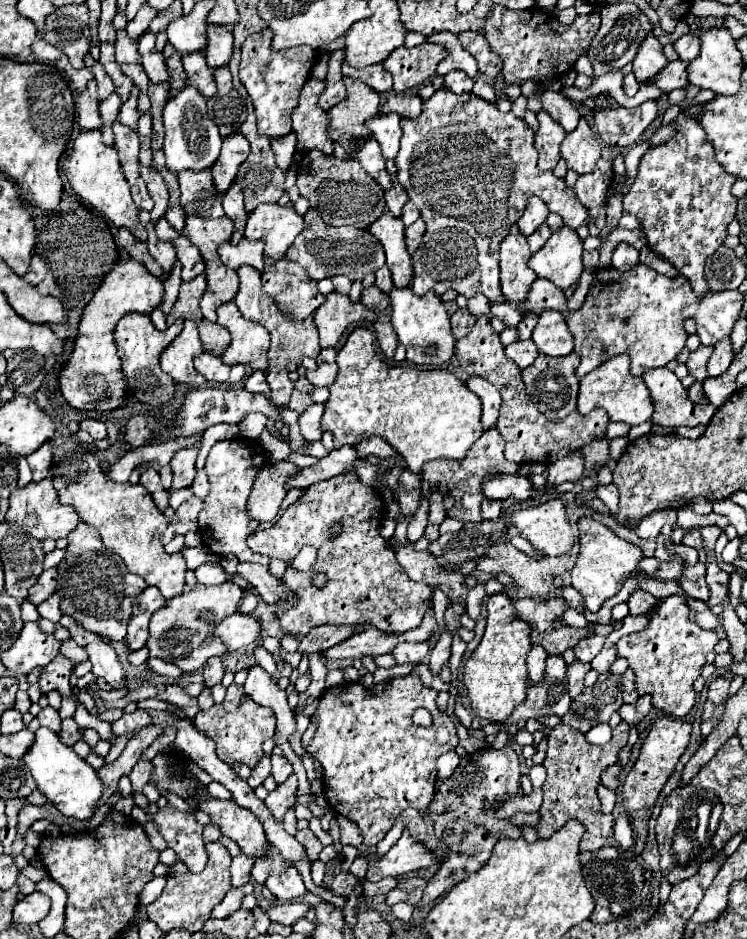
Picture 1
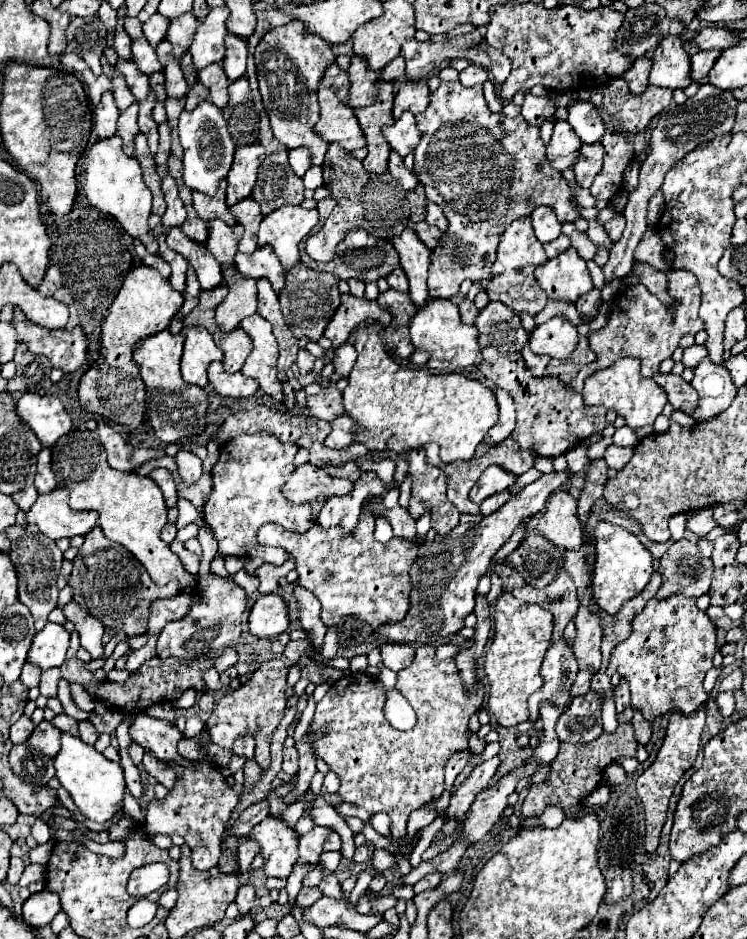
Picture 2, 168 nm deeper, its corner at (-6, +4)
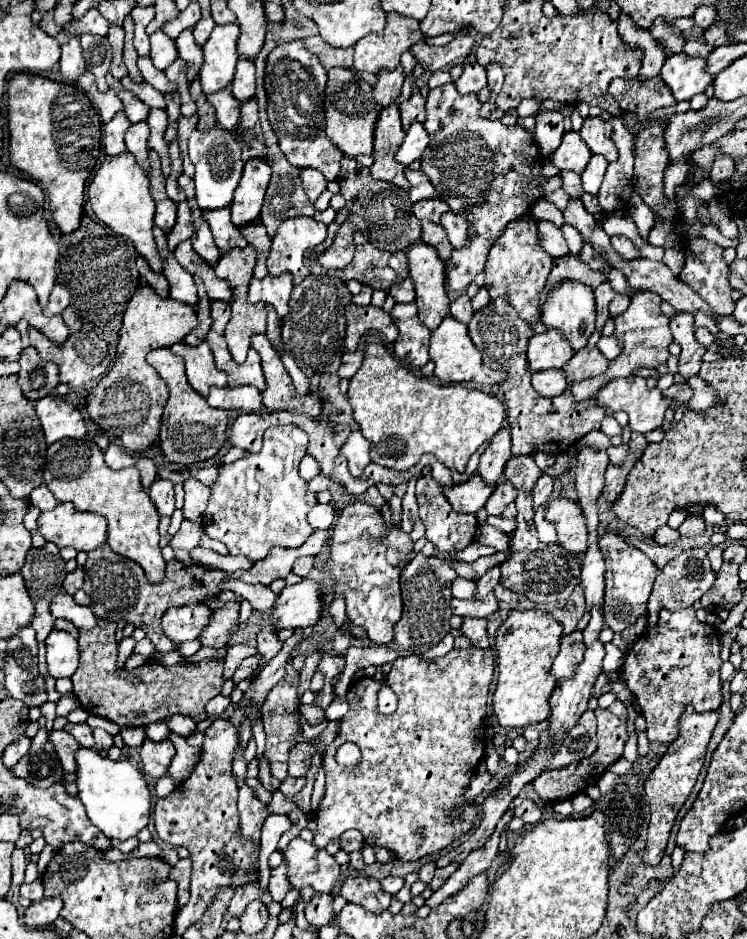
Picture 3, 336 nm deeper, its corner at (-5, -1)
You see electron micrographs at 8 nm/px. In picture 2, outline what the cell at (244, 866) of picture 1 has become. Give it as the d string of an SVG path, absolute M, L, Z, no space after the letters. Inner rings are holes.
M252 885L240 887L238 897L236 897L236 905L238 905L238 913L240 913L240 915L246 915L246 913L250 913L250 911L256 907L254 887L252 887Z

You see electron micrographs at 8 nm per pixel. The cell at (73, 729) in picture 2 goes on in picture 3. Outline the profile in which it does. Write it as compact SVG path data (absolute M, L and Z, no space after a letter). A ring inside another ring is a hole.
M69 724L63 728L65 732L69 732L81 746L85 748L93 748L93 734L91 734L91 728L87 724Z

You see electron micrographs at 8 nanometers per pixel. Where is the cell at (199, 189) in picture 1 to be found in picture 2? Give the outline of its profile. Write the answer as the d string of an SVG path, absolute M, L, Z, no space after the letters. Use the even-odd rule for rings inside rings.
M222 181L218 193L214 197L208 197L208 195L200 195L198 191L192 193L194 195L194 209L198 213L200 219L204 221L210 221L210 219L222 219L230 225L236 225L236 219L230 215L228 207L226 207L226 185Z

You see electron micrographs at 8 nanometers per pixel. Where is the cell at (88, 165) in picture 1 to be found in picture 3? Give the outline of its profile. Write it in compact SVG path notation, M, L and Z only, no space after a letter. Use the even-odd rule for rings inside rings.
M123 152L119 156L105 158L105 162L93 172L93 178L87 188L87 196L89 196L95 216L103 224L107 224L115 234L129 238L135 244L137 252L149 262L153 272L161 272L163 260L161 260L161 254L157 252L153 232L151 232L155 202L149 194L147 172L135 162L131 152Z

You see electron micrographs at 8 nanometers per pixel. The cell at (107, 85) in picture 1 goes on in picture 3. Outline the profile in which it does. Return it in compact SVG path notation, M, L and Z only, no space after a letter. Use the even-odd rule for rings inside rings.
M121 90L119 92L119 98L121 98L121 102L123 102L123 112L125 112L125 116L129 118L129 122L141 122L141 120L145 120L145 116L147 116L147 112L149 112L149 108L145 106L145 104L141 104L141 100L137 100L131 92L127 92L127 90Z

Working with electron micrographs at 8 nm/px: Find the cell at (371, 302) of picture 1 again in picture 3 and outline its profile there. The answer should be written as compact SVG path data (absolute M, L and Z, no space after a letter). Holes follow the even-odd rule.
M395 304L391 310L391 318L399 330L397 340L393 342L393 352L399 360L405 360L413 368L421 368L429 356L429 328L425 328L417 318L417 306L411 304Z

